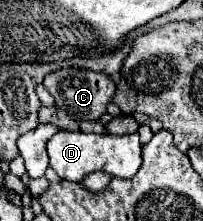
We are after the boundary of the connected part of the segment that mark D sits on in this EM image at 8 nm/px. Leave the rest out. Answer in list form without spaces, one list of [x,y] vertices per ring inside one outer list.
[[[58,130],[46,144],[50,166],[62,180],[80,182],[86,174],[104,170],[110,172],[116,178],[132,178],[140,164],[140,140],[138,134],[124,134],[124,136],[112,136],[112,134],[84,134],[84,132],[70,132],[70,130]]]

